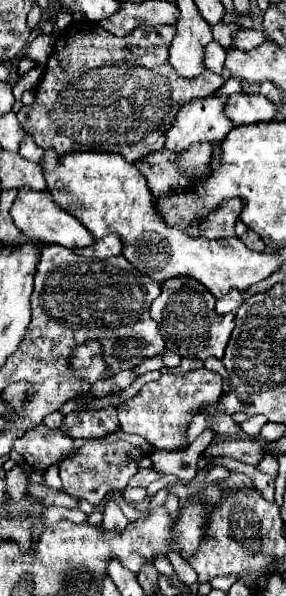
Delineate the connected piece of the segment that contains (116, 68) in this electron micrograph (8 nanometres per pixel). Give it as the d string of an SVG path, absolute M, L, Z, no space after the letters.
M74 20L62 34L58 34L54 52L46 64L46 72L36 86L36 100L30 106L22 106L18 116L20 126L26 134L34 138L40 148L54 148L58 154L74 150L92 152L118 152L128 162L150 154L162 146L162 134L166 126L174 120L178 106L194 100L206 98L224 84L224 78L206 70L198 78L178 78L174 68L168 64L168 46L174 38L174 26L150 26L138 28L124 38L118 38L96 22Z

